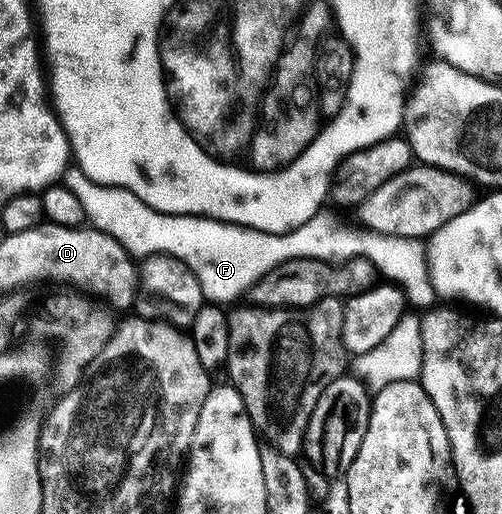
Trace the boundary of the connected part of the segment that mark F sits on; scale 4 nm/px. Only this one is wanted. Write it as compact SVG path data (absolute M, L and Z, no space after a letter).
M78 165L68 166L61 176L62 182L81 201L86 222L94 230L103 231L113 237L132 257L146 257L149 255L168 255L184 263L197 277L203 290L204 300L215 305L228 305L238 295L242 296L248 288L269 269L281 265L290 259L326 259L328 261L346 261L362 257L370 261L384 280L390 281L400 288L406 302L420 303L423 309L430 308L431 302L436 302L435 286L431 280L431 270L427 267L427 243L422 239L409 237L393 237L392 235L378 235L375 231L358 229L351 231L345 227L334 227L329 220L316 217L305 225L296 227L294 231L286 231L284 235L274 235L258 231L252 227L238 227L235 223L223 223L219 219L206 219L203 215L167 215L163 211L153 209L141 201L125 187L106 187L104 183L93 181Z

